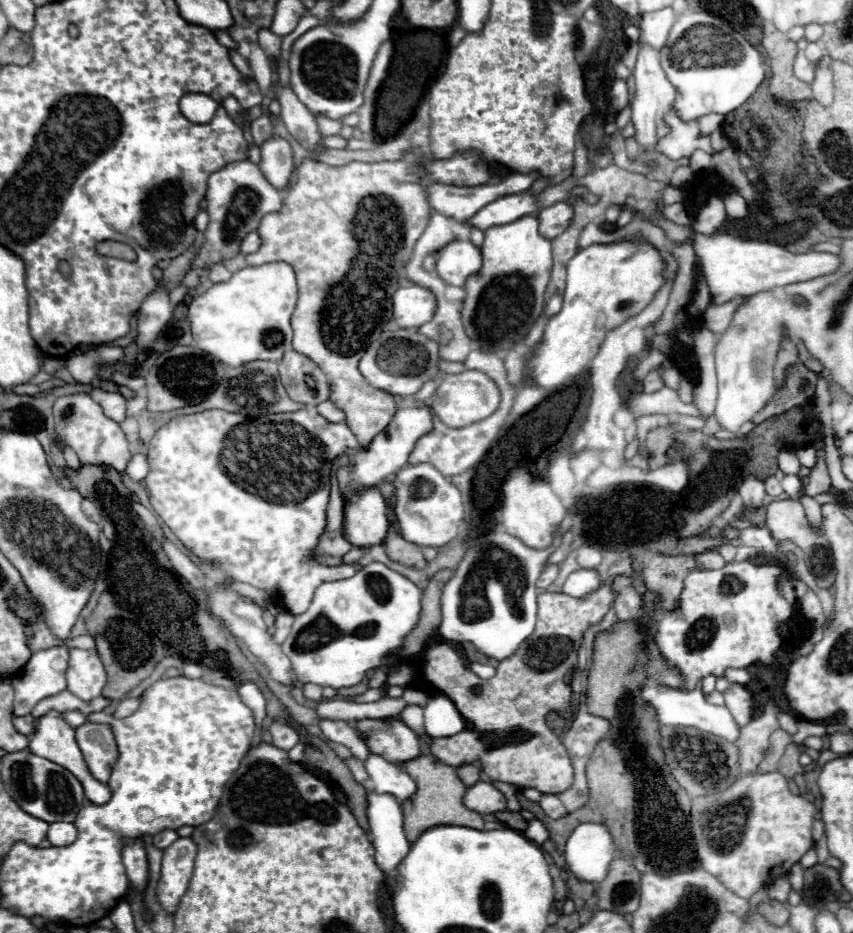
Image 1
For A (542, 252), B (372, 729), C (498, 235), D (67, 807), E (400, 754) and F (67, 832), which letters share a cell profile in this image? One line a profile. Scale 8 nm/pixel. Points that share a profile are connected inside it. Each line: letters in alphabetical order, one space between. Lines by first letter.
A C
B E
D
F

